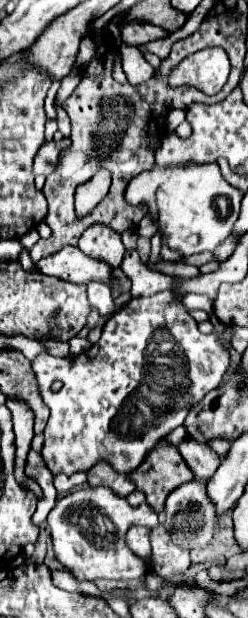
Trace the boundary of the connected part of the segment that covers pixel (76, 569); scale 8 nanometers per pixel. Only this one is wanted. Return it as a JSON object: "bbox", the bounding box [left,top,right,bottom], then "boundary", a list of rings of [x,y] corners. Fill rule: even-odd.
{"bbox":[46,487,160,581],"boundary":[[[106,487],[76,489],[56,499],[46,521],[54,543],[54,555],[76,581],[140,579],[146,573],[148,563],[144,557],[138,557],[130,553],[130,549],[126,549],[126,529],[130,529],[130,525],[156,527],[160,523],[158,515],[154,513],[154,509],[150,509],[150,505],[142,503],[134,509],[124,497],[118,497]]]}

